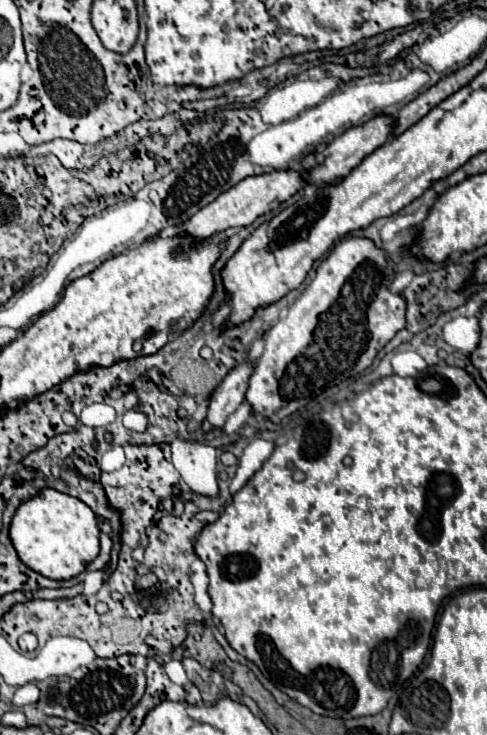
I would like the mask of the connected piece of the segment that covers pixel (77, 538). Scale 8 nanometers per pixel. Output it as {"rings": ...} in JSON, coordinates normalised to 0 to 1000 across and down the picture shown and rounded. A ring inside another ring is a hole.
{"rings":[[[101,663],[35,693],[18,728],[55,771],[117,790],[158,785],[203,755],[203,712],[187,690]]]}

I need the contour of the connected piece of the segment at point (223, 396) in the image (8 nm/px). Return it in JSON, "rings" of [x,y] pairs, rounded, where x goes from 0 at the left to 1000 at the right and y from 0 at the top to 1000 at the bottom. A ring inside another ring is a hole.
{"rings":[[[499,491],[437,532],[421,567],[421,573],[433,576],[433,581],[454,584],[462,570],[503,546],[503,527],[515,507],[520,507],[520,497]]]}

